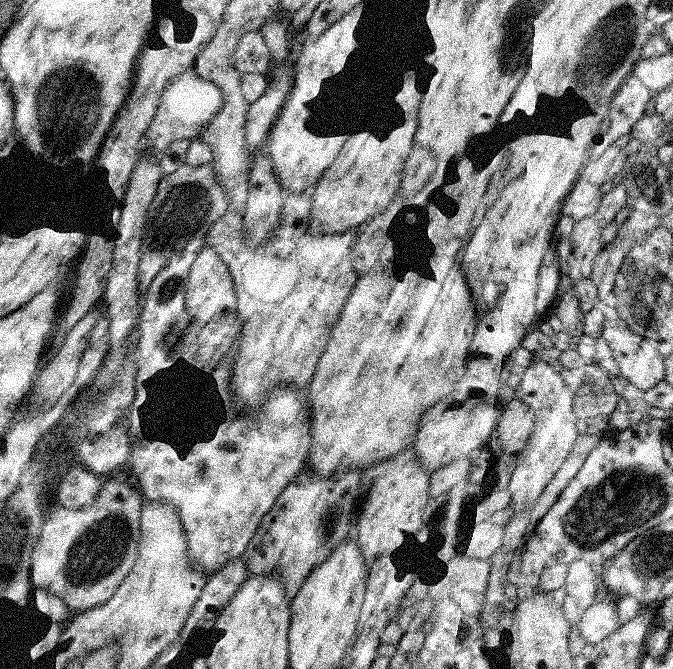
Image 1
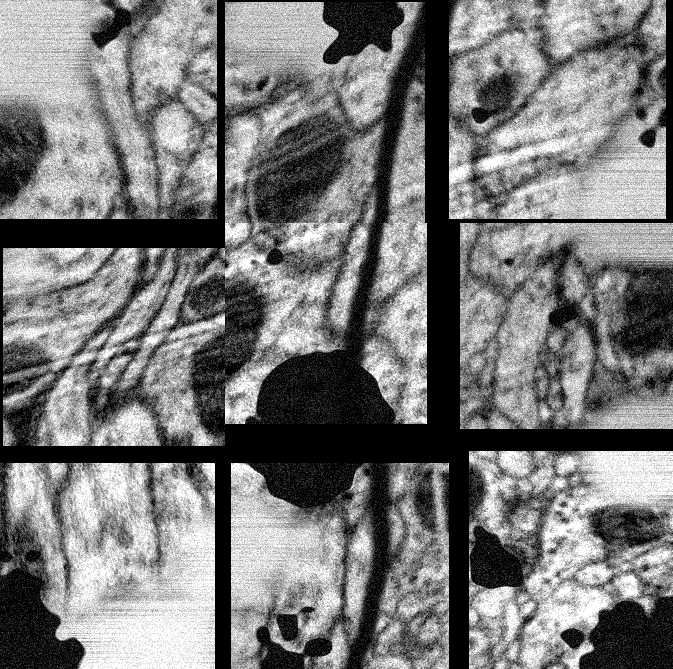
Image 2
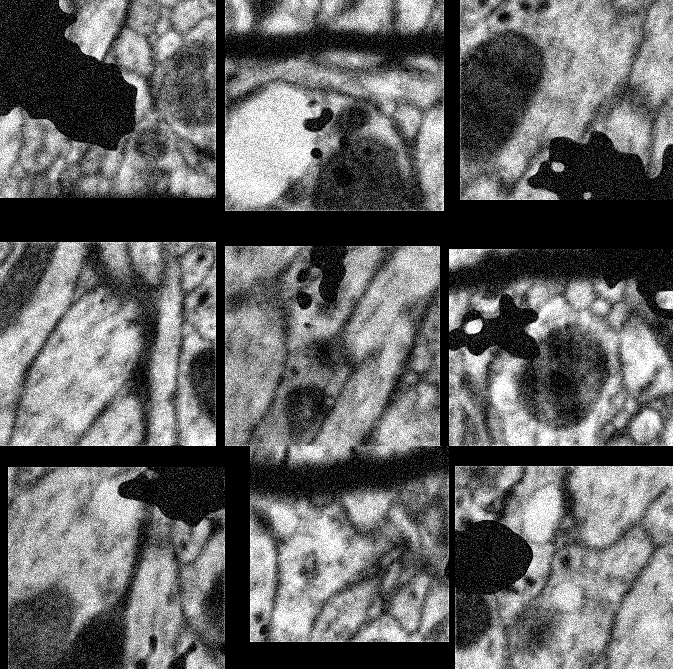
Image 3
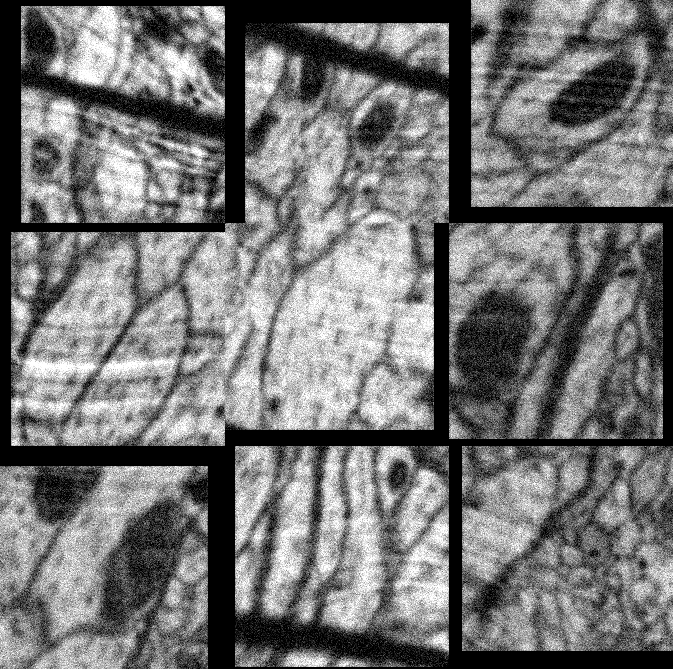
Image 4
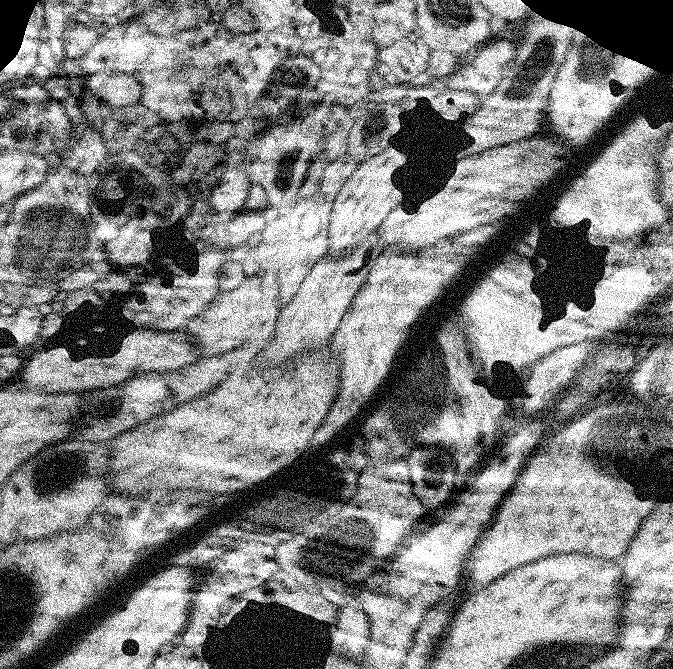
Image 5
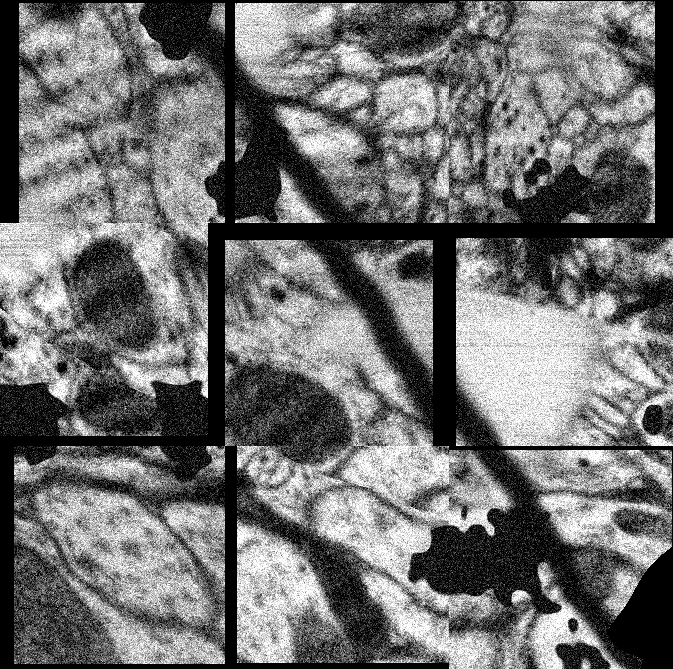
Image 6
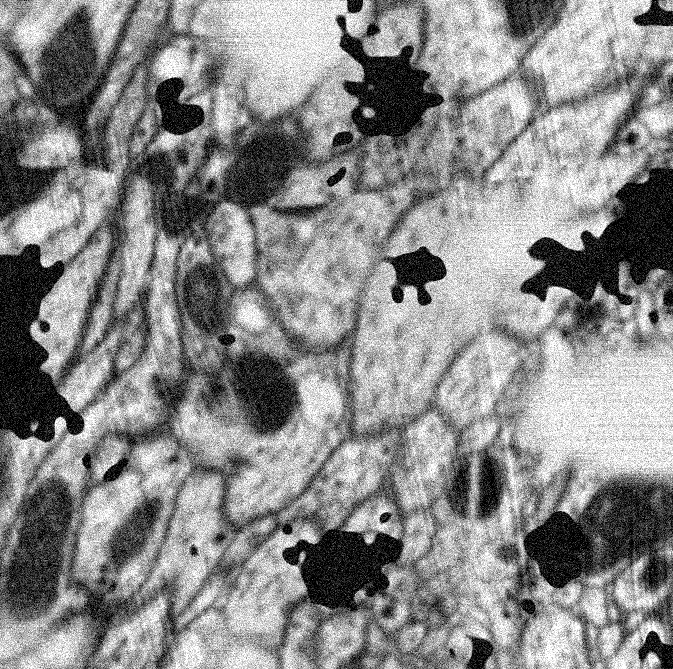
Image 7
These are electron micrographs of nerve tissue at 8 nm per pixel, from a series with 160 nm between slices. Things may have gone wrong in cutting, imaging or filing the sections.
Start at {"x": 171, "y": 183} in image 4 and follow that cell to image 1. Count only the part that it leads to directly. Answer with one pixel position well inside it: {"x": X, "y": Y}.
{"x": 601, "y": 620}

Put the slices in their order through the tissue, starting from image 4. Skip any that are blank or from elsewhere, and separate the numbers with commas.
4, 1, 7, 2, 5, 6, 3

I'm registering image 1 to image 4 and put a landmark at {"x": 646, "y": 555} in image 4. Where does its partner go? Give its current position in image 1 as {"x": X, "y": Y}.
{"x": 627, "y": 333}

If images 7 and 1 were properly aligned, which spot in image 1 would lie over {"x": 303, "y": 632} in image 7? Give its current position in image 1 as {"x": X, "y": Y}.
{"x": 288, "y": 666}

